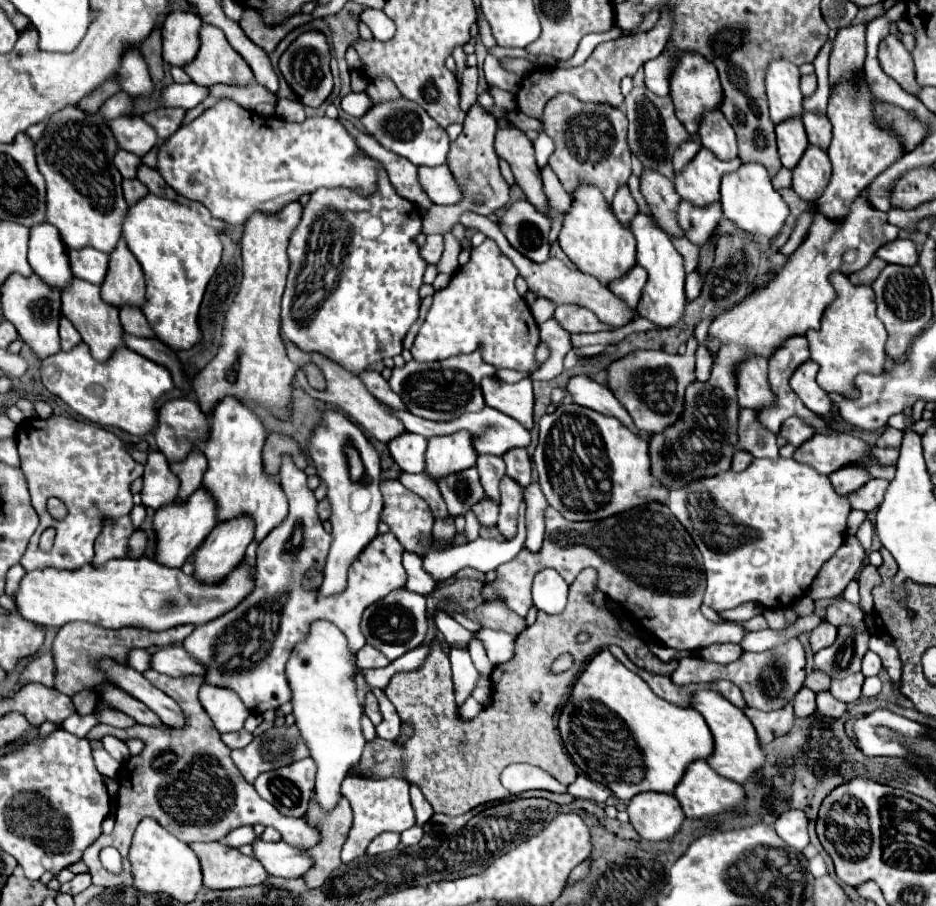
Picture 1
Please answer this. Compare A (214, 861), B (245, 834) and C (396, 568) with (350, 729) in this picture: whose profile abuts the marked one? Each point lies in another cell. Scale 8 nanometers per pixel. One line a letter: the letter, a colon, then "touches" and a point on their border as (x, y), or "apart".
A: apart
B: apart
C: touches (304, 639)

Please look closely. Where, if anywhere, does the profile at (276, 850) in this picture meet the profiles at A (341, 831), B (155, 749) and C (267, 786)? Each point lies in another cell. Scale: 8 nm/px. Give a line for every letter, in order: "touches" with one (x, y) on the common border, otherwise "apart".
A: touches (313, 862)
B: touches (293, 846)
C: apart

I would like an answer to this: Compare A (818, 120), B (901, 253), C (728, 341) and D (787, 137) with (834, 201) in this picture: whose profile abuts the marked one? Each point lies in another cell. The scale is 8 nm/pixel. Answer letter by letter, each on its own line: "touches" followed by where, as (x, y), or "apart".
A: touches (831, 130)
B: apart
C: touches (845, 216)
D: apart

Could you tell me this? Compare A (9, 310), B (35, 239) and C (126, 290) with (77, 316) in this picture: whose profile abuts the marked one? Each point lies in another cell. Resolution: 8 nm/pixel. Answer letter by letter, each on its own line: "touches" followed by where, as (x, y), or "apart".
A: touches (60, 303)
B: touches (68, 283)
C: touches (105, 300)

